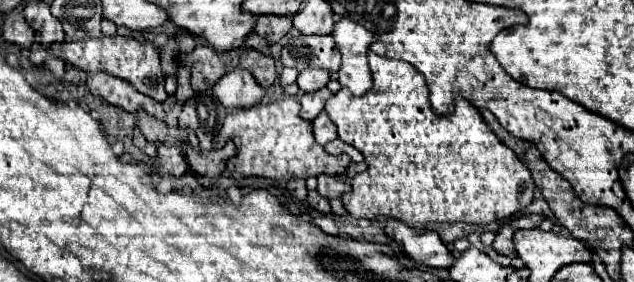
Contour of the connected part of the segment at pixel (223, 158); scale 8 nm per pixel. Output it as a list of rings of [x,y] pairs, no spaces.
[[[228,142],[222,150],[210,150],[210,152],[198,152],[198,150],[182,146],[182,152],[188,160],[192,174],[206,176],[206,178],[218,178],[224,172],[228,158],[236,156],[236,146]]]

